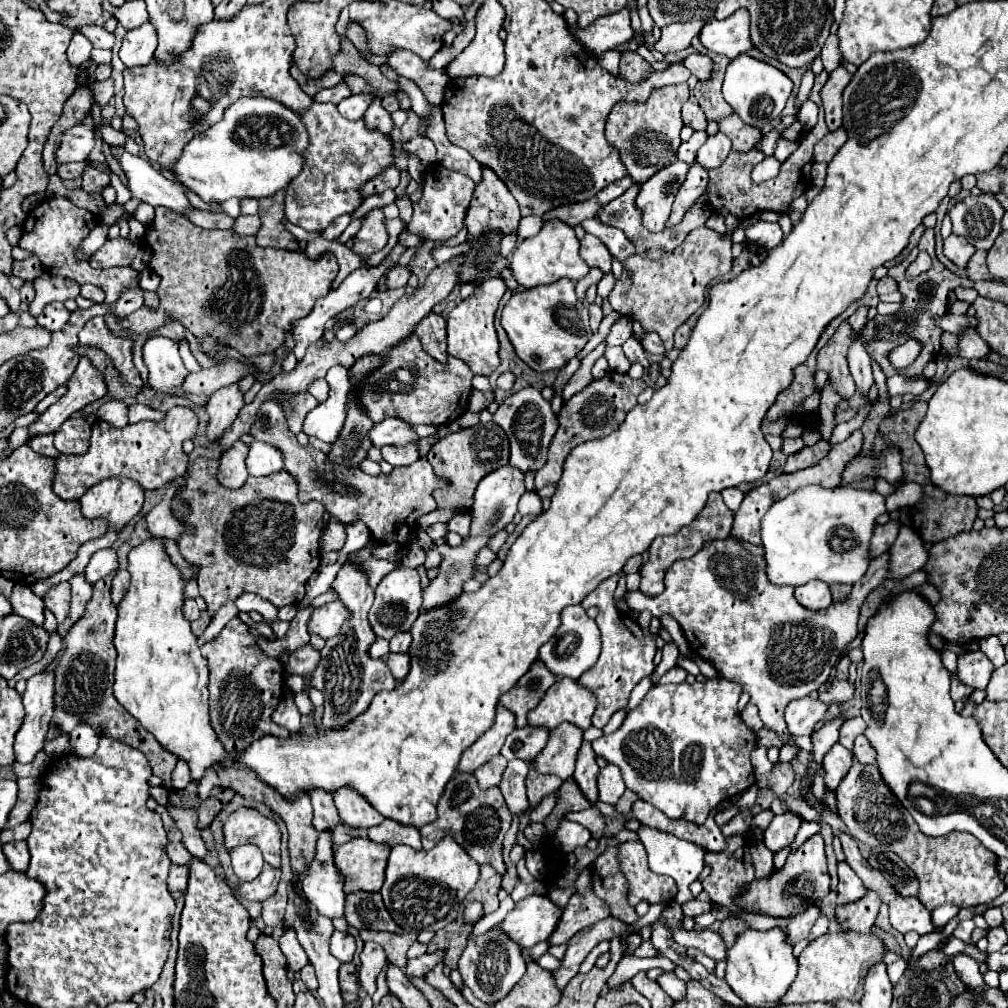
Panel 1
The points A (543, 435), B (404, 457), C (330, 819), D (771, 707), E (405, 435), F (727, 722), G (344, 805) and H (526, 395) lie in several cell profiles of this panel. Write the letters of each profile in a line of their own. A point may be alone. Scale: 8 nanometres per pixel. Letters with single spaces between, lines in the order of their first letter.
A H
B
C
D
E
F
G

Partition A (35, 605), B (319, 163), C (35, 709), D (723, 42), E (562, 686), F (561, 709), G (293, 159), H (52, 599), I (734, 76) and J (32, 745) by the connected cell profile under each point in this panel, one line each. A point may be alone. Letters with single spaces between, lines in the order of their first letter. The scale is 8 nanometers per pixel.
A
B
C J
D
E F
G
H
I

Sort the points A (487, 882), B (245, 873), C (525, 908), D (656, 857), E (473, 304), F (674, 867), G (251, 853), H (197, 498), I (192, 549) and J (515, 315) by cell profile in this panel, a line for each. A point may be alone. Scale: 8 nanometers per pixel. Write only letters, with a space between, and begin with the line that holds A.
A
B G
C
D F
E
H I
J

